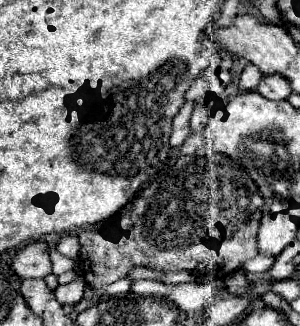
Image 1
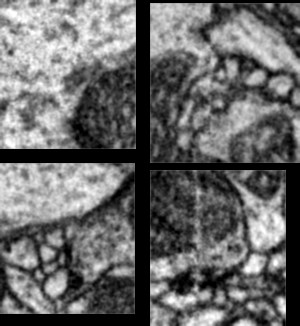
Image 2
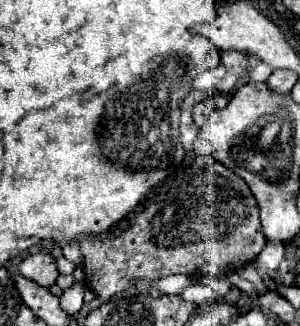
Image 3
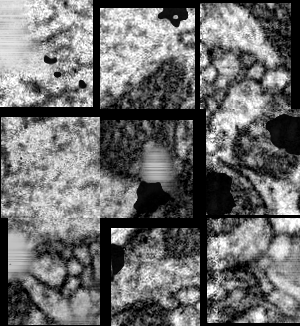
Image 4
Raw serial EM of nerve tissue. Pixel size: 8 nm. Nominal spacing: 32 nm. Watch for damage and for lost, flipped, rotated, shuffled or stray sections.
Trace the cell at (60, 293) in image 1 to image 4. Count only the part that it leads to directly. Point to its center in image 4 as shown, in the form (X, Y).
(81, 303)

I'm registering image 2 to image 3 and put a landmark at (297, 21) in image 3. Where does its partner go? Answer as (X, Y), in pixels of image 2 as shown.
(296, 23)

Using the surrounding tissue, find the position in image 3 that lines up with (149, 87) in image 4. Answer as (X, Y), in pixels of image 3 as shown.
(155, 79)

